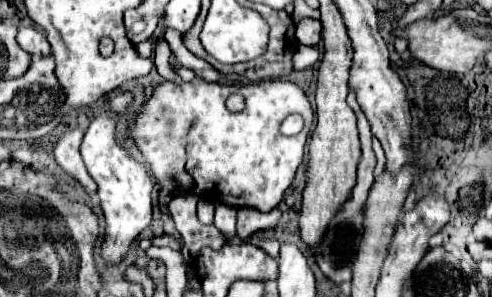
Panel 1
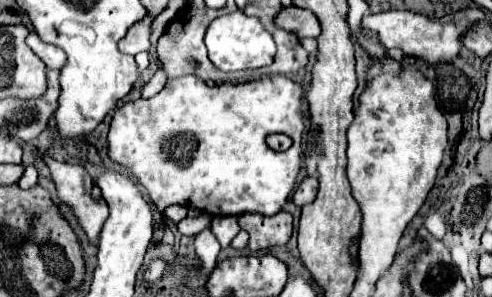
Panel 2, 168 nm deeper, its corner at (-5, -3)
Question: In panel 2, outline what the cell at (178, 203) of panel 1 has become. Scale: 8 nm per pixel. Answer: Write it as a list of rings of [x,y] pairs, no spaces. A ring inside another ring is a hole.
[[[213,217],[211,223],[211,231],[217,237],[217,241],[221,243],[223,249],[227,249],[233,241],[233,237],[239,233],[239,225],[237,225],[237,217]]]

